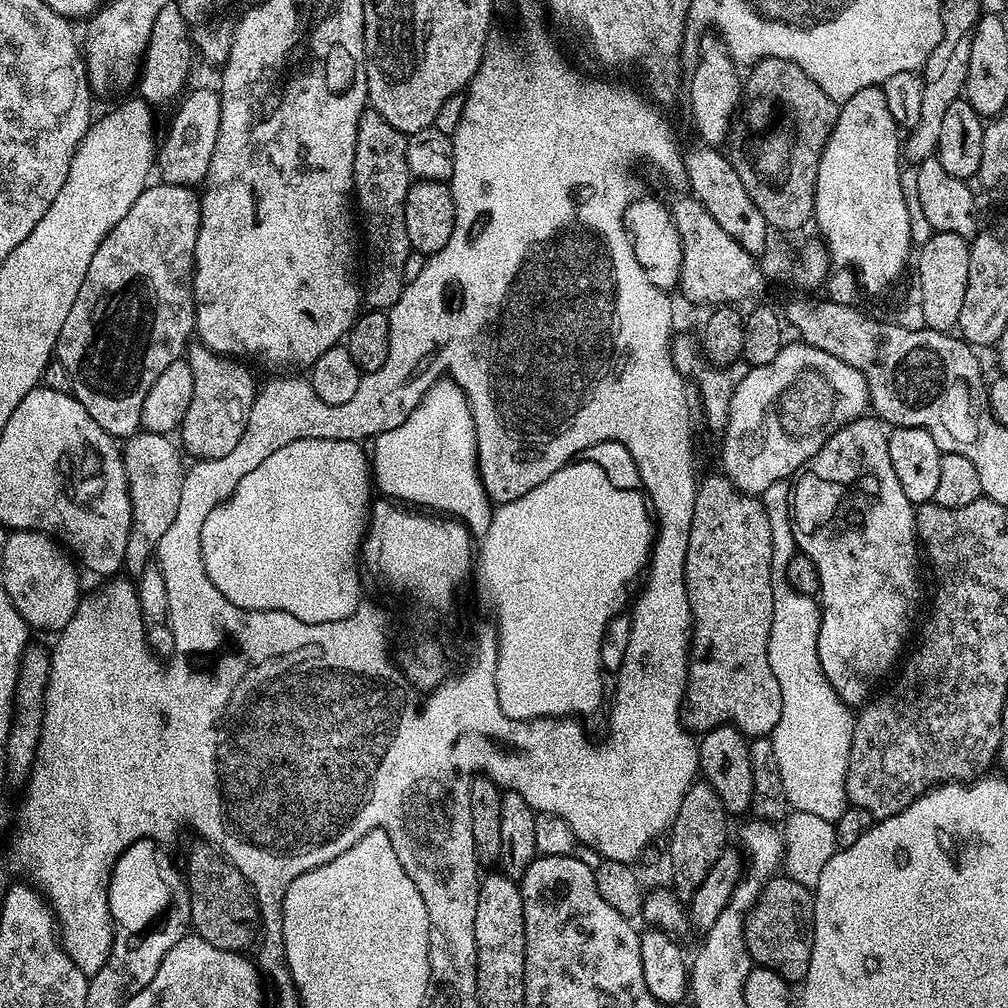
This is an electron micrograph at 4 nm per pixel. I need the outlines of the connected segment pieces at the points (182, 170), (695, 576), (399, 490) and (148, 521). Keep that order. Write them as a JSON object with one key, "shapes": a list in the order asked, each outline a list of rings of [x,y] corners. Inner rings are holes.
{"shapes":[[[[215,87],[196,88],[192,93],[190,92],[179,101],[180,109],[177,110],[176,117],[173,118],[172,125],[168,128],[168,148],[161,147],[158,152],[158,172],[164,175],[161,176],[163,183],[177,184],[187,188],[203,185],[204,180],[208,177],[210,158],[214,158],[214,146],[218,142],[222,122],[222,102],[220,93]]],[[[723,474],[717,476],[708,476],[699,481],[696,486],[696,497],[694,498],[694,522],[690,526],[690,546],[686,546],[686,594],[690,602],[690,610],[692,611],[692,642],[688,650],[688,685],[684,691],[684,706],[682,709],[682,719],[685,728],[696,734],[709,732],[711,728],[721,728],[723,724],[730,724],[732,727],[743,732],[745,737],[752,736],[771,737],[774,726],[778,726],[778,718],[782,714],[782,686],[778,686],[778,678],[774,678],[774,670],[770,670],[770,662],[768,661],[768,639],[770,638],[770,626],[772,625],[772,615],[774,614],[774,594],[772,593],[774,581],[772,578],[772,543],[770,542],[770,518],[766,518],[766,510],[763,503],[757,497],[748,495],[747,492],[740,492]]],[[[447,368],[440,372],[435,372],[431,383],[426,385],[424,392],[408,408],[408,413],[404,414],[402,422],[392,423],[392,428],[379,428],[377,436],[373,437],[374,450],[372,449],[371,463],[373,469],[373,479],[385,497],[393,499],[402,504],[413,504],[422,509],[422,512],[434,512],[442,514],[442,518],[448,520],[458,520],[460,526],[472,526],[476,528],[478,542],[488,544],[488,532],[492,532],[492,524],[496,524],[496,516],[508,508],[508,504],[516,504],[516,499],[523,495],[532,496],[536,488],[544,488],[552,476],[560,476],[560,472],[584,472],[584,468],[576,468],[576,464],[587,464],[587,449],[582,446],[576,447],[576,452],[568,455],[568,460],[562,461],[557,468],[552,468],[552,473],[543,478],[538,478],[531,483],[531,489],[527,492],[513,494],[512,500],[496,500],[496,495],[490,488],[490,483],[486,478],[486,470],[482,467],[482,439],[480,437],[481,423],[480,411],[476,408],[476,385],[470,382],[462,374],[460,368]]],[[[142,430],[137,435],[127,437],[122,444],[128,493],[132,503],[132,526],[130,538],[126,540],[124,568],[132,578],[138,578],[146,565],[151,563],[152,554],[157,551],[162,535],[173,525],[182,500],[186,466],[182,464],[183,455],[179,445],[171,440],[165,433]]]]}

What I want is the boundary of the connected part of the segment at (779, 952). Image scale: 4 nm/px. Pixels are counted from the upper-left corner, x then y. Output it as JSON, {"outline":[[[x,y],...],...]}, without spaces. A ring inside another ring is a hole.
{"outline":[[[777,874],[764,883],[756,905],[744,917],[744,941],[753,965],[769,968],[789,982],[803,982],[810,970],[813,889],[794,882],[787,874]]]}

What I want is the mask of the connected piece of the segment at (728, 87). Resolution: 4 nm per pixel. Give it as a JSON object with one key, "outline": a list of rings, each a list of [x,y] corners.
{"outline":[[[705,33],[701,38],[698,46],[698,62],[692,72],[690,84],[688,86],[688,100],[690,102],[690,114],[697,132],[700,134],[699,139],[703,143],[713,146],[721,145],[726,139],[731,129],[736,111],[742,102],[743,83],[738,71],[737,65],[729,54],[728,47],[724,40],[715,33]]]}

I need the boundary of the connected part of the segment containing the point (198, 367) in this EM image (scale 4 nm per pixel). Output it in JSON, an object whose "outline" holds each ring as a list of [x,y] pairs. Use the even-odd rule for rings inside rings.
{"outline":[[[199,342],[187,349],[186,359],[190,370],[194,370],[194,398],[190,398],[190,410],[186,410],[186,418],[178,429],[179,443],[183,451],[196,460],[222,458],[238,446],[246,430],[256,401],[258,383],[244,365],[247,363],[230,356],[220,356]]]}

